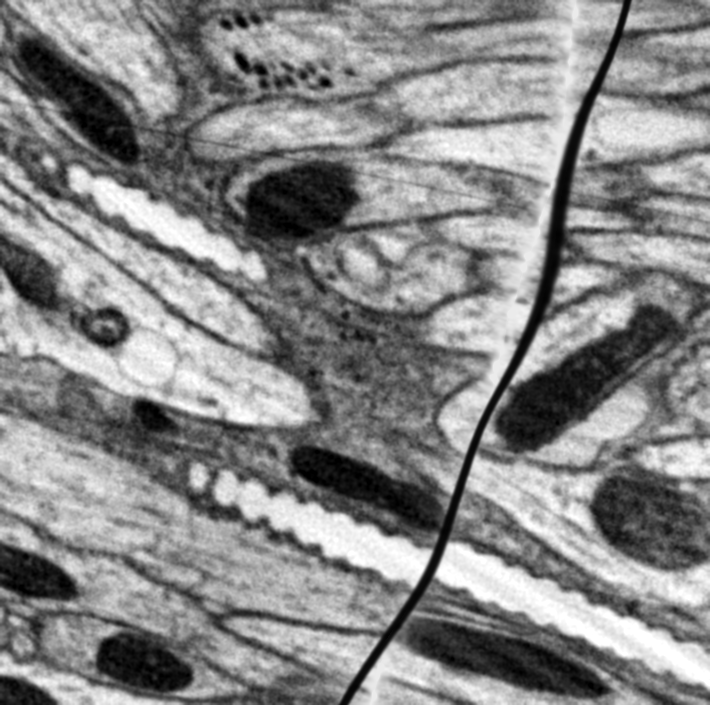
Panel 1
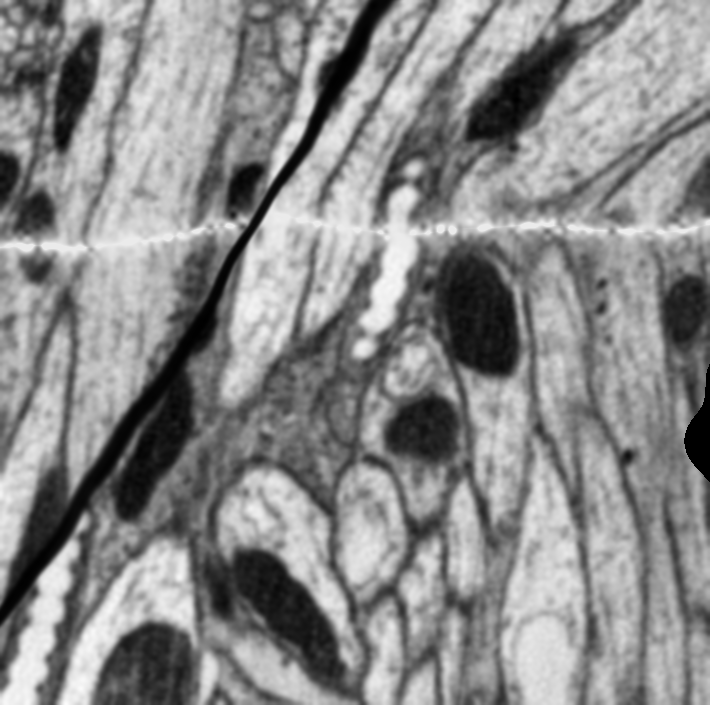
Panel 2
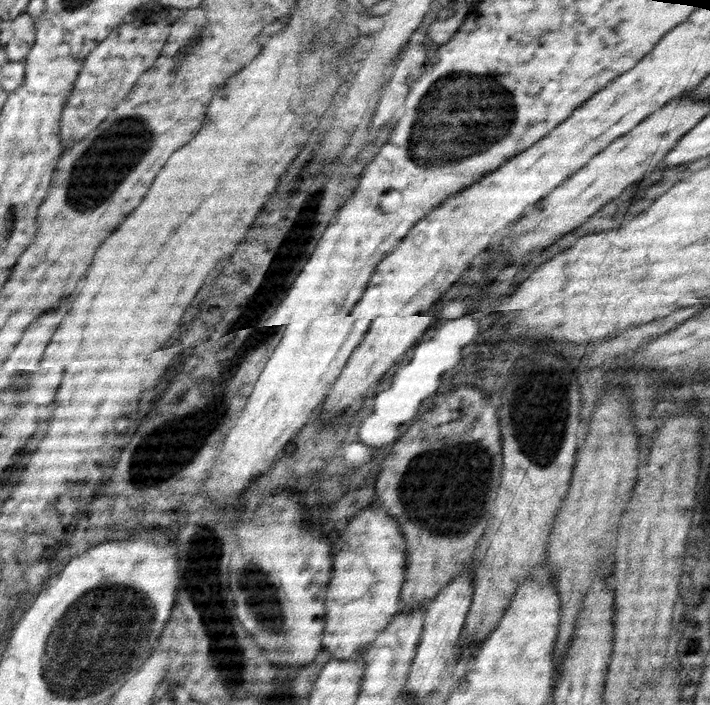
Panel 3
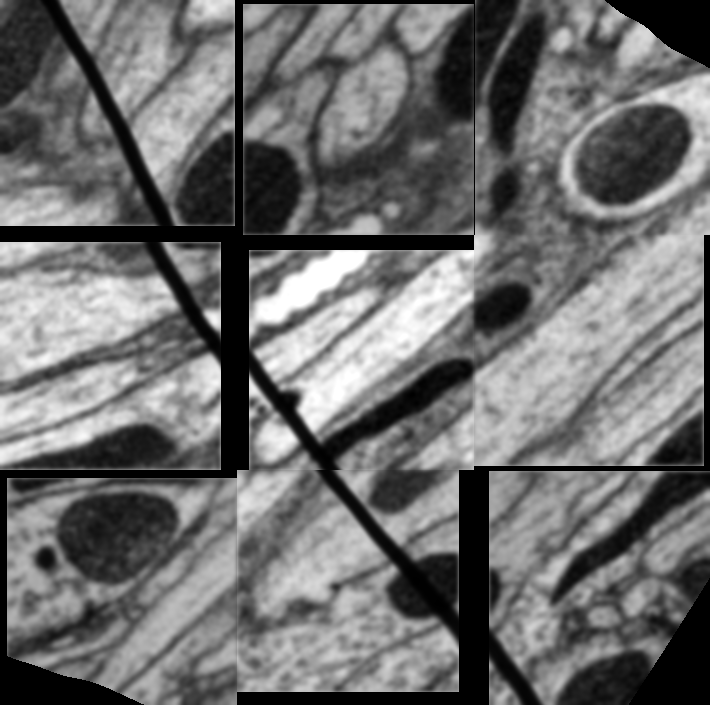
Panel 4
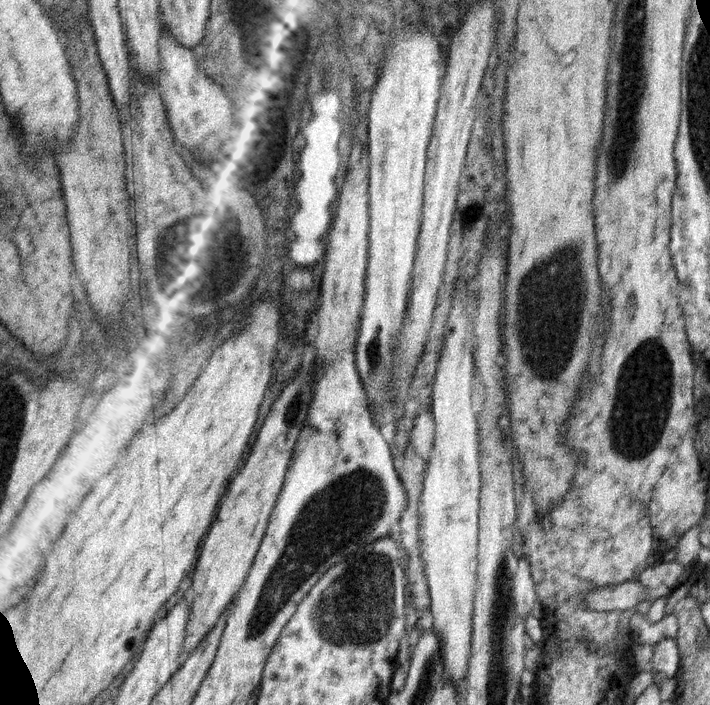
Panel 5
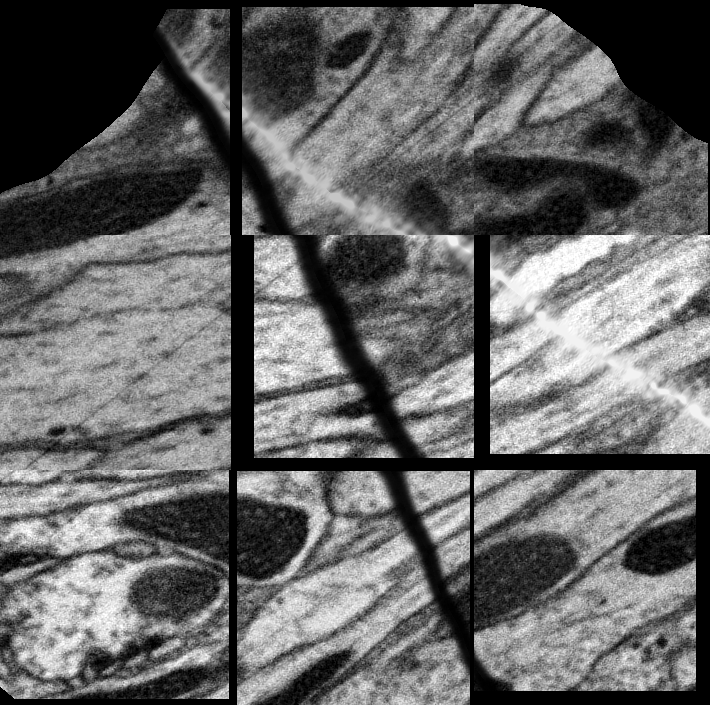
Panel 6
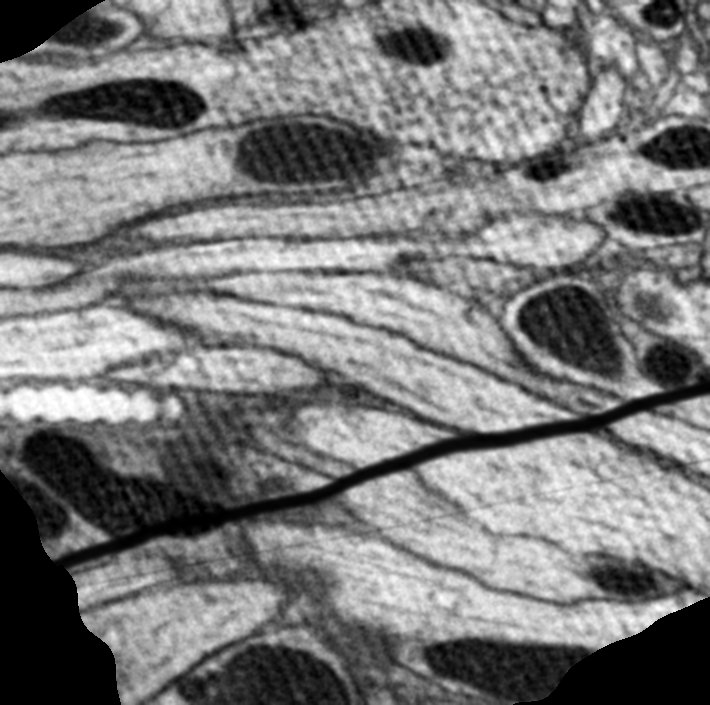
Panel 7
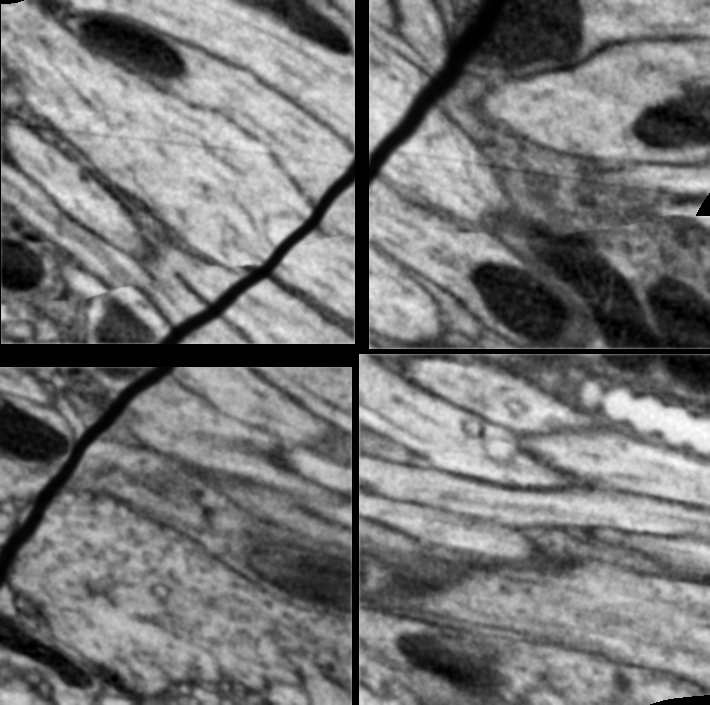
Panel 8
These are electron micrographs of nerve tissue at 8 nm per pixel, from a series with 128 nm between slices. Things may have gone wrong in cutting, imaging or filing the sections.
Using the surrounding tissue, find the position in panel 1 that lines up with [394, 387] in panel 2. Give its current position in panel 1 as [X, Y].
[380, 282]

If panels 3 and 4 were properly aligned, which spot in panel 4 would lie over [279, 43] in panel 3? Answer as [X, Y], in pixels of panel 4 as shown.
[238, 644]

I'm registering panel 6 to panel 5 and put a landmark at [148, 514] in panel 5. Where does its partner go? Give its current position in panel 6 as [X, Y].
[119, 376]

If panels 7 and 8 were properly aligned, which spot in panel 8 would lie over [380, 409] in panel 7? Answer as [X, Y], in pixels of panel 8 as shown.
[302, 289]

